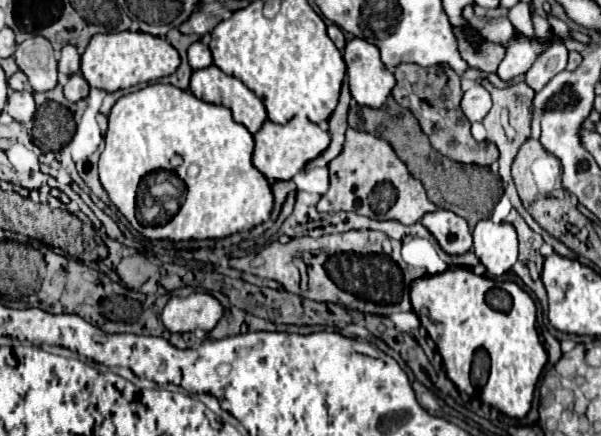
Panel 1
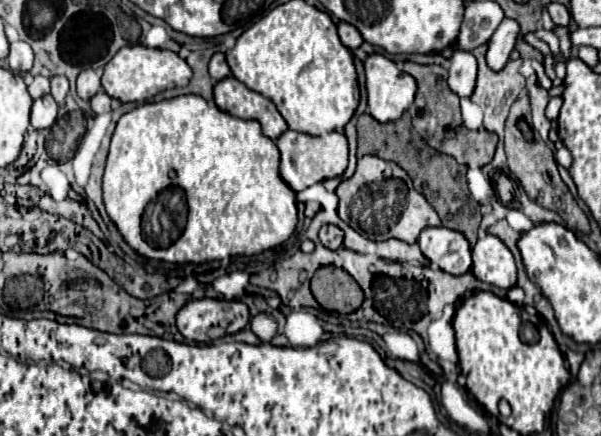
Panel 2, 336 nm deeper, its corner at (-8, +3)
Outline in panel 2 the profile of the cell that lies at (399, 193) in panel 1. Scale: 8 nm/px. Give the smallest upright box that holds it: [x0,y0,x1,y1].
[337,155,441,243]

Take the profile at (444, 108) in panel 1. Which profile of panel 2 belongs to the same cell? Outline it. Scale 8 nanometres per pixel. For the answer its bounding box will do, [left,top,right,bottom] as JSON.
[403,61,497,167]

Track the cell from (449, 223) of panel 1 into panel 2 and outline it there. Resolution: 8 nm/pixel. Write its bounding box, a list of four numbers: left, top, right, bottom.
[417,227,471,275]

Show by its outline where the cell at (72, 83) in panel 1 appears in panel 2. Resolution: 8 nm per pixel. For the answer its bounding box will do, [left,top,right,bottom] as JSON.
[91,91,111,115]

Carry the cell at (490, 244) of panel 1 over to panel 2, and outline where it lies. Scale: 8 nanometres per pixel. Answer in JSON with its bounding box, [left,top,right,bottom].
[471,235,517,289]

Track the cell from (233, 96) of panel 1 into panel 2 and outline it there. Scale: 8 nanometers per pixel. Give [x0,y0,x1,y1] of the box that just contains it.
[215,77,287,139]

